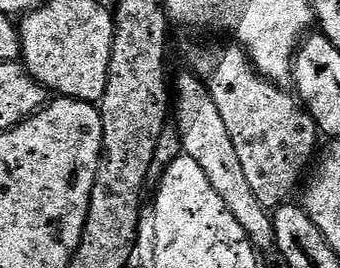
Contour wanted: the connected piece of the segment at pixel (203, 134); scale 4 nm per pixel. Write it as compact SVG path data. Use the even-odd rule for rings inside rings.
M184 72L171 85L171 121L177 124L177 137L181 140L180 152L199 163L211 187L218 193L219 199L223 199L227 211L231 211L239 227L243 227L253 248L258 251L272 250L277 243L272 212L264 209L259 199L255 199L255 191L251 191L243 166L239 163L239 154L235 152L235 143L231 143L231 135L227 135L223 119L219 119L219 109L211 99L211 91L207 91L196 73Z

